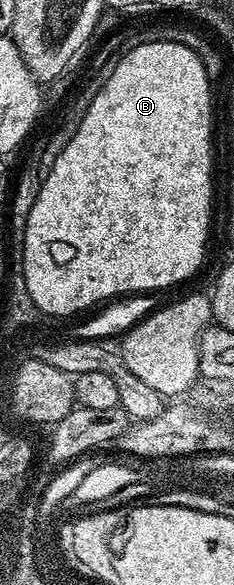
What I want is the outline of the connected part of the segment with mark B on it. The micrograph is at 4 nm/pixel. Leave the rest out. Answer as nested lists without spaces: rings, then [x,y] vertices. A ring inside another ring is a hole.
[[[153,39],[153,43],[141,41],[120,58],[114,73],[110,73],[102,89],[98,89],[98,93],[90,101],[90,109],[86,109],[86,117],[82,117],[74,137],[70,137],[66,149],[58,153],[58,161],[54,161],[54,169],[50,169],[50,177],[46,177],[42,193],[38,193],[38,201],[34,201],[34,209],[30,209],[22,236],[22,270],[26,289],[41,316],[76,315],[87,307],[92,309],[117,297],[130,296],[133,293],[160,293],[163,287],[186,282],[204,263],[204,250],[208,247],[208,226],[212,223],[213,84],[194,49],[177,43],[174,39]]]

